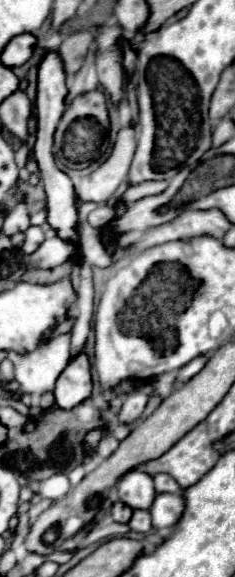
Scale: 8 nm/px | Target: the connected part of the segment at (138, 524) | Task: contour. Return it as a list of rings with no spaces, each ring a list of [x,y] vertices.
[[[135,510],[133,518],[129,520],[129,528],[133,532],[149,532],[151,526],[151,514],[147,510]]]

